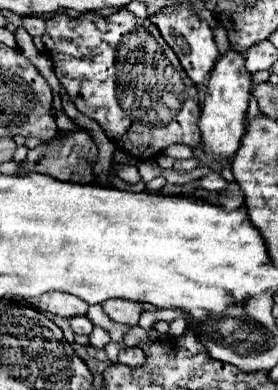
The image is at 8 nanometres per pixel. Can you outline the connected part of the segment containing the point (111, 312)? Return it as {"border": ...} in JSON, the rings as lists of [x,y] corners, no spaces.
{"border":[[[117,298],[105,300],[101,306],[111,320],[127,324],[127,326],[137,324],[141,318],[141,312],[145,308],[145,304],[139,304],[135,300],[117,300]]]}

